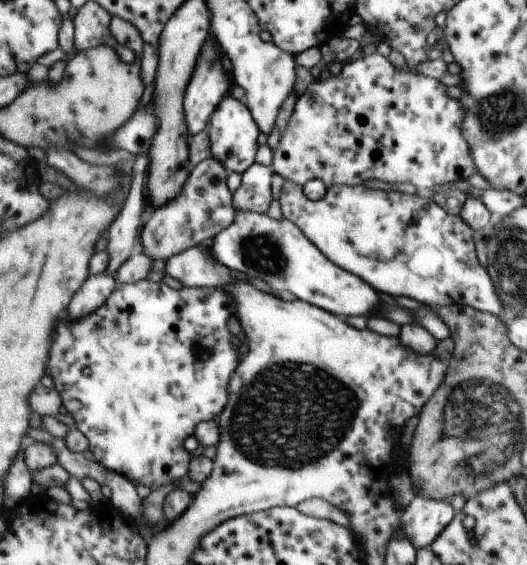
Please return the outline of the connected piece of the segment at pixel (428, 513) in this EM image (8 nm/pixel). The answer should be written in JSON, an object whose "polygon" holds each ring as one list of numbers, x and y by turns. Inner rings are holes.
{"polygon":[[414,495,399,519,403,536,419,549,428,547,453,516,452,507,447,502]]}

